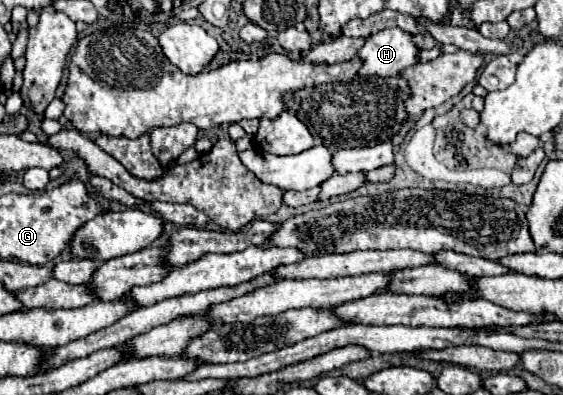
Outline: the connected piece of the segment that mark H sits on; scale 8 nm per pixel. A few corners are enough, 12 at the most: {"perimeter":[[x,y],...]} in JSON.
{"perimeter":[[402,29],[370,35],[358,51],[360,77],[394,77],[416,63]]}

